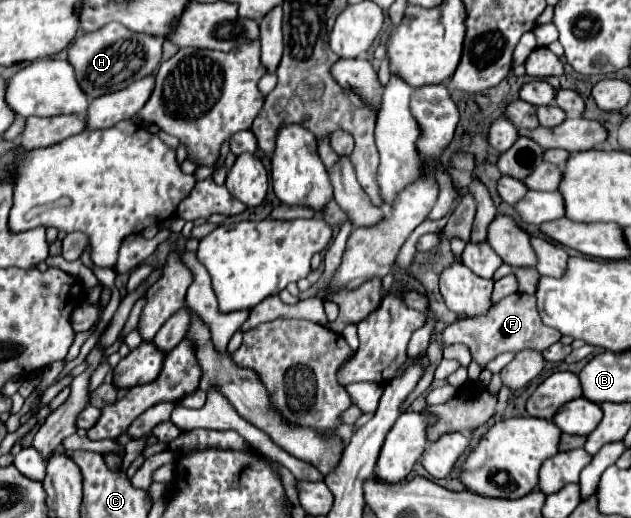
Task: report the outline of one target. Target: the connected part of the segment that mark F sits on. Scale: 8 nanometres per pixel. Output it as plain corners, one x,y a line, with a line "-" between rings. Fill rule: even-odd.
510,294
506,298
502,298
500,302
496,302
492,306
492,310
488,314
484,314
484,318
472,318
472,320
462,320
462,322
454,322
452,326
448,326
442,334
442,342
444,346
450,344
466,344
470,348
472,360
478,362
478,366
484,370
486,364
490,360
494,360
496,356
504,354
504,352
522,352
522,350
536,350
542,352
548,346
556,344
560,340
560,332
554,328
548,328
540,322
540,316
536,314
536,298
530,294

